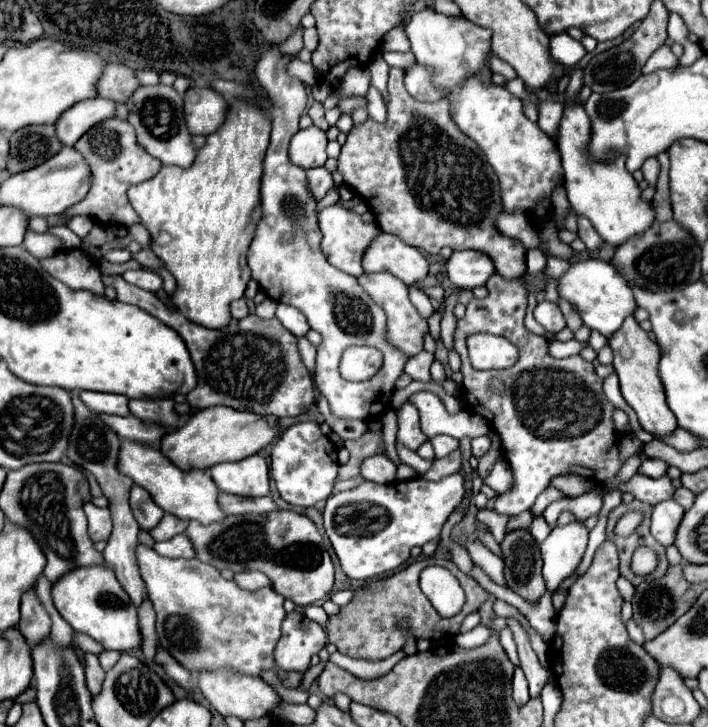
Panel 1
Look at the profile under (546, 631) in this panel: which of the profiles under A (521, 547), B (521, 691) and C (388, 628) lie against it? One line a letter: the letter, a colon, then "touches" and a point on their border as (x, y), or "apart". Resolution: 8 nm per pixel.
A: touches (523, 597)
B: apart
C: touches (480, 584)

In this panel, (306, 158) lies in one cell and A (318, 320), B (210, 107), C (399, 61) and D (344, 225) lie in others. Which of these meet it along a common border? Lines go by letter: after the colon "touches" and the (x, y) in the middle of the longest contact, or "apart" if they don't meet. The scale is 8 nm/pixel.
A: touches (288, 155)
B: apart
C: apart
D: apart

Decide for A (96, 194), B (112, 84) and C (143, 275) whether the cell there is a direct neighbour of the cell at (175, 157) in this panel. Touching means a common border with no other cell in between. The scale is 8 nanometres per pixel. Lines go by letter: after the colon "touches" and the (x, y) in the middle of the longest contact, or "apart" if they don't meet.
A: touches (143, 146)
B: touches (132, 93)
C: apart

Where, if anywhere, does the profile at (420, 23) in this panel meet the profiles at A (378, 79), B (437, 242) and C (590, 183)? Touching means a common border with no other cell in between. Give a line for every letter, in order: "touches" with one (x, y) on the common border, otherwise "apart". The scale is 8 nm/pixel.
A: apart
B: touches (480, 150)
C: touches (560, 159)

